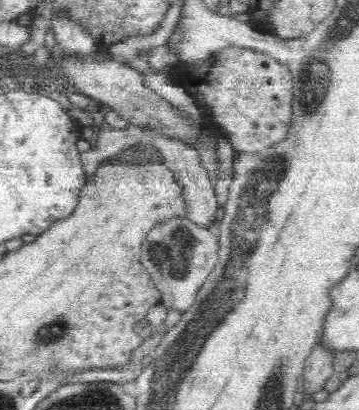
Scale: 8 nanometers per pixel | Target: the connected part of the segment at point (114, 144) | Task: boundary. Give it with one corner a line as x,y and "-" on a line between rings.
126,122
124,127
108,127
100,124
96,129
96,139
88,151
80,152
82,168
89,175
96,171
100,162
111,155
118,155
128,146
147,139
146,133
139,125

